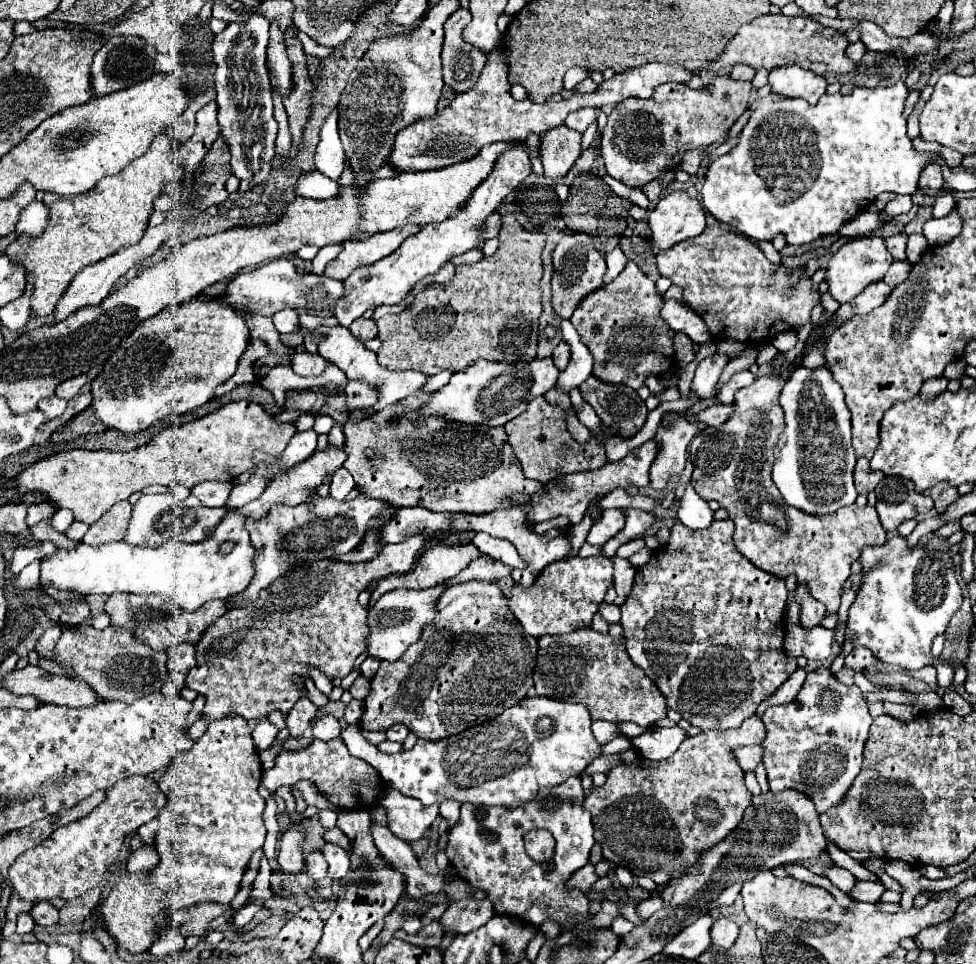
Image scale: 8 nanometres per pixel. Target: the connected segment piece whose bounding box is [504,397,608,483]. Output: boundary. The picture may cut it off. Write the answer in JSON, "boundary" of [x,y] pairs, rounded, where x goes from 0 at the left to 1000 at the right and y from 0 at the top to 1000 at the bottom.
{"boundary":[[[549,412],[543,420],[541,426],[516,441],[520,460],[527,466],[527,472],[541,497],[549,497],[553,501],[564,499],[564,495],[572,495],[574,491],[592,491],[592,489],[605,489],[613,487],[623,480],[619,462],[611,451],[605,453],[602,460],[592,460],[580,445],[580,433],[582,426],[576,422],[564,420],[557,412]]]}

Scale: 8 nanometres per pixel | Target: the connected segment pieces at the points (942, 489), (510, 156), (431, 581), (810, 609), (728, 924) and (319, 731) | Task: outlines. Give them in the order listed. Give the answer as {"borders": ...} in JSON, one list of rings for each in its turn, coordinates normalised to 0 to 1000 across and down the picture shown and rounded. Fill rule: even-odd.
{"borders":[[[[967,501],[951,507],[949,513],[955,513],[955,518],[957,518],[957,528],[959,528],[961,532],[967,532],[969,526],[975,524],[975,522],[982,518],[982,509],[975,507],[975,503],[967,503]]],[[[525,146],[525,152],[512,161],[512,167],[508,169],[506,177],[500,182],[498,188],[490,192],[490,196],[484,200],[475,217],[453,231],[441,231],[430,238],[430,242],[418,246],[406,262],[393,267],[393,271],[385,271],[383,275],[375,275],[369,279],[363,279],[363,283],[352,289],[352,308],[346,312],[342,321],[342,329],[350,339],[357,339],[363,331],[369,331],[377,321],[383,321],[387,316],[406,316],[410,314],[416,304],[422,300],[426,291],[430,291],[436,285],[445,285],[463,265],[477,262],[482,258],[488,258],[492,254],[492,240],[496,238],[498,225],[508,219],[508,215],[518,206],[518,202],[529,196],[543,179],[543,163],[533,155],[533,146]]],[[[449,563],[445,565],[443,570],[434,572],[426,584],[426,588],[416,594],[416,596],[402,596],[402,599],[395,599],[395,601],[389,601],[387,603],[387,609],[383,611],[381,615],[381,621],[379,621],[379,628],[383,628],[393,615],[398,613],[404,613],[404,611],[441,611],[441,609],[447,609],[463,599],[467,599],[473,590],[480,588],[482,582],[494,578],[494,574],[490,572],[490,567],[486,563],[475,563],[475,565],[465,565],[465,567],[459,567],[455,563]]],[[[818,607],[818,611],[814,615],[809,615],[809,619],[820,626],[820,648],[824,652],[832,652],[832,650],[842,648],[842,642],[846,640],[846,632],[844,632],[844,628],[840,628],[840,623],[836,623],[824,611],[824,607]]],[[[736,951],[734,957],[730,960],[727,970],[734,982],[748,982],[756,972],[756,960],[746,951]]],[[[334,744],[334,746],[326,746],[324,750],[322,750],[322,765],[324,767],[344,767],[344,765],[348,765],[348,752],[346,752],[346,748],[342,746],[342,744]],[[338,748],[342,750],[340,754],[338,754]]]]}

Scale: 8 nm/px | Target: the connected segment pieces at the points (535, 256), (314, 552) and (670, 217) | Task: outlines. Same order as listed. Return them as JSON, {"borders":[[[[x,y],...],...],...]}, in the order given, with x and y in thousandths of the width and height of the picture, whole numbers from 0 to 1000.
{"borders":[[[[525,221],[514,223],[512,254],[506,265],[494,267],[482,275],[467,275],[467,283],[459,294],[439,296],[424,312],[408,327],[395,327],[387,335],[387,352],[391,360],[387,362],[387,374],[395,383],[424,383],[436,389],[447,389],[451,385],[471,385],[477,383],[488,372],[529,377],[549,372],[551,362],[551,333],[545,331],[545,306],[551,306],[553,289],[557,283],[555,258],[559,254],[559,244],[553,240],[539,240],[531,233]]],[[[367,513],[361,520],[344,520],[340,516],[320,516],[316,522],[305,526],[293,526],[283,524],[279,532],[275,534],[275,540],[254,540],[254,551],[258,557],[258,565],[264,572],[260,590],[262,596],[258,601],[258,607],[240,619],[242,628],[248,630],[254,628],[256,621],[262,621],[268,611],[273,611],[287,594],[301,590],[307,584],[320,584],[326,580],[338,580],[344,574],[359,574],[375,555],[375,549],[381,538],[387,538],[393,534],[393,530],[402,528],[404,524],[389,518],[375,518],[373,513]]],[[[689,198],[686,202],[676,206],[672,217],[664,223],[664,235],[666,235],[666,246],[662,248],[662,254],[654,254],[648,258],[650,265],[654,265],[656,269],[662,269],[662,265],[672,265],[674,260],[686,258],[701,248],[717,244],[723,235],[723,221],[721,221],[717,209],[707,206],[703,198]]]]}

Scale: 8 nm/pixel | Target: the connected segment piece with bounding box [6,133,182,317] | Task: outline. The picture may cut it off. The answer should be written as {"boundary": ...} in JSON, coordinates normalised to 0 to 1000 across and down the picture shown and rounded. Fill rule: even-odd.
{"boundary":[[[162,138],[145,163],[135,167],[135,171],[119,184],[107,184],[94,200],[82,204],[57,204],[55,200],[45,200],[45,211],[51,217],[51,229],[45,242],[37,248],[18,246],[6,258],[10,271],[18,273],[25,277],[27,285],[35,287],[31,316],[37,327],[47,329],[55,323],[57,312],[80,281],[143,250],[158,219],[158,206],[166,200],[168,190],[186,186],[186,173],[176,169],[174,157],[176,146],[170,138]]]}

